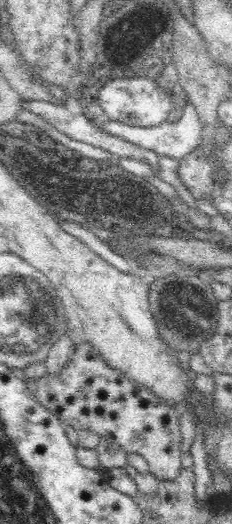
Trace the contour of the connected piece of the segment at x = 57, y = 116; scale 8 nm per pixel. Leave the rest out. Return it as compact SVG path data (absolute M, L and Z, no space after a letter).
M28 100L23 102L24 109L40 116L58 131L76 141L86 141L86 143L90 143L94 147L102 147L102 149L106 149L106 151L110 151L110 153L114 153L118 157L144 159L144 161L150 163L150 167L156 173L158 155L154 151L146 151L146 149L142 149L138 145L132 145L132 142L104 132L104 130L94 125L90 118L85 115L74 115L64 104L54 105L50 101Z

